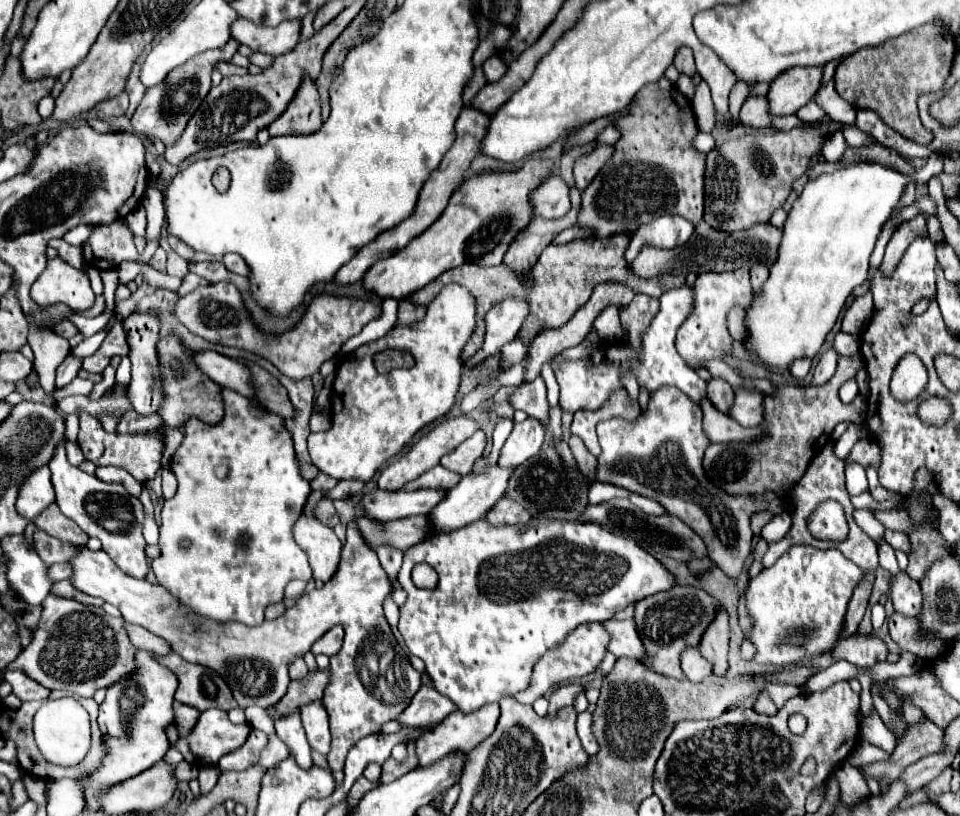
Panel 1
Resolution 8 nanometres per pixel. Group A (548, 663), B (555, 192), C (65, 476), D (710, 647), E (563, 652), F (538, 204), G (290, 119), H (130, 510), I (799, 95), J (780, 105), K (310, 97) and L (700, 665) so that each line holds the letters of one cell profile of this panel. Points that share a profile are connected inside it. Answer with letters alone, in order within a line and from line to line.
A E
B F
C H
D
G K
I J
L

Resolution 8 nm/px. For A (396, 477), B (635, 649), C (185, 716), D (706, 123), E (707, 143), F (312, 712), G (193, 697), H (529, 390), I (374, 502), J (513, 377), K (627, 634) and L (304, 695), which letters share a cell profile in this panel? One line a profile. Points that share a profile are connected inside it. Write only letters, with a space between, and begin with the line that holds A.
A
B K
C
D
E
F
G
H
I
J
L

